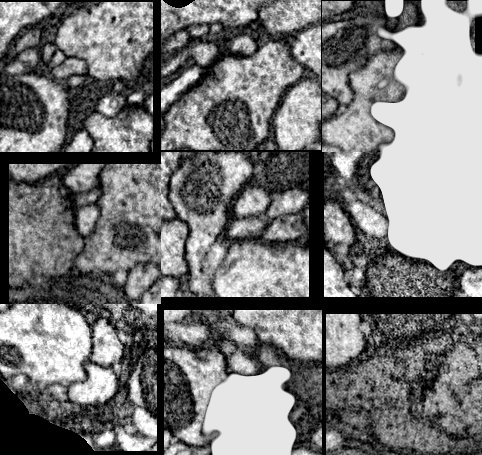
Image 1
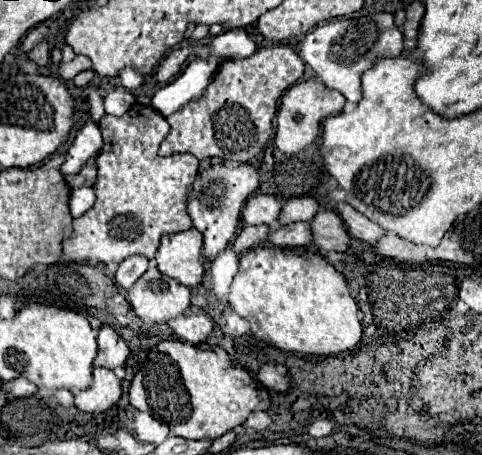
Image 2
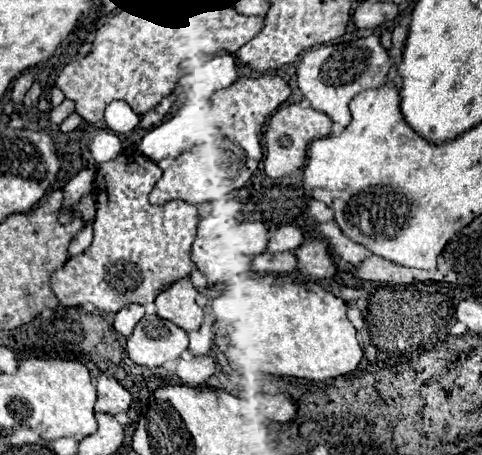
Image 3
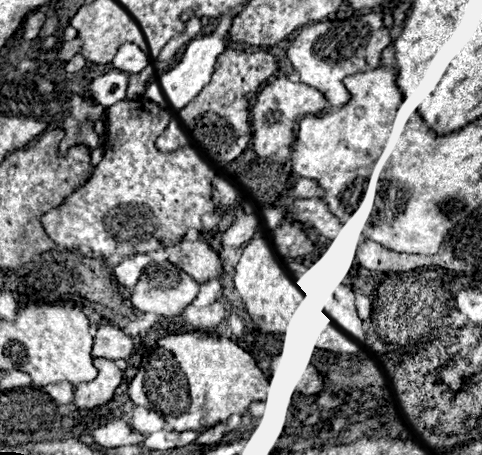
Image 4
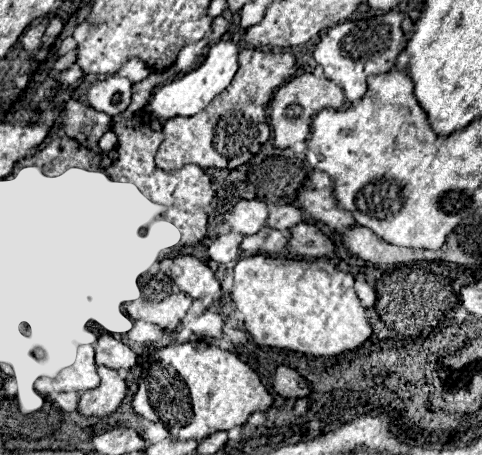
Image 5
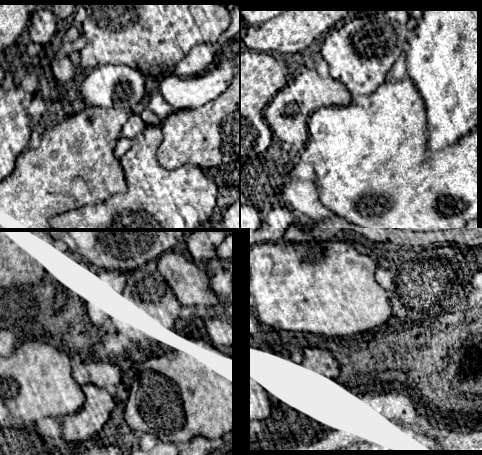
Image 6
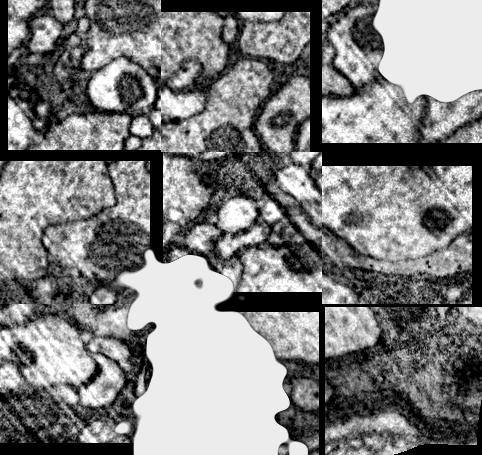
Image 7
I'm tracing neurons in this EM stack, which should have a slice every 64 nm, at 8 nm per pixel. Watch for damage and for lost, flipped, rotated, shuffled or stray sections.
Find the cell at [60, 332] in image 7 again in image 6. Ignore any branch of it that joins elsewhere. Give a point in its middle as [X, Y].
[35, 382]

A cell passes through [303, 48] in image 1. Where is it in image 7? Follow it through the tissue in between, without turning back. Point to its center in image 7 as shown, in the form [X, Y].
[368, 39]

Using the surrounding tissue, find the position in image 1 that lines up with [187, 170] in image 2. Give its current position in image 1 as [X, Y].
[174, 164]

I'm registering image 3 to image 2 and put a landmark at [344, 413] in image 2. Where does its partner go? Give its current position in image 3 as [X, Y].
[345, 437]

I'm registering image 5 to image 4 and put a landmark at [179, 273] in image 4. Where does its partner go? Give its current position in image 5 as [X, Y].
[171, 283]

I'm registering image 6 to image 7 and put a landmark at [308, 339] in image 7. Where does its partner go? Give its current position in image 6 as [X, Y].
[326, 312]

